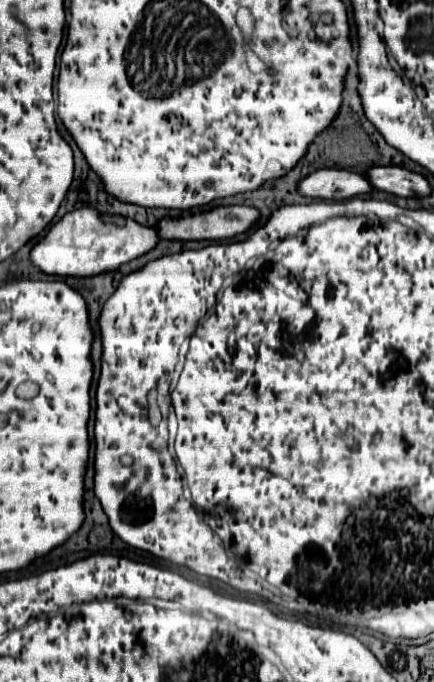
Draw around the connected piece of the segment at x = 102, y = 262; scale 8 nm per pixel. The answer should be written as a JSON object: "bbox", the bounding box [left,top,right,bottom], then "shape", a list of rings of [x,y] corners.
{"bbox":[30,207,158,277],"shape":[[[80,207],[66,213],[50,231],[34,243],[30,261],[50,275],[74,275],[92,277],[104,271],[114,271],[122,263],[132,261],[158,243],[154,227],[142,227],[136,221],[122,215],[100,215],[92,207]]]}

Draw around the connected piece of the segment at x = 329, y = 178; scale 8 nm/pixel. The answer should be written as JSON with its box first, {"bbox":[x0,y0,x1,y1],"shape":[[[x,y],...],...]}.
{"bbox":[298,169,372,201],"shape":[[[318,169],[298,181],[300,195],[326,201],[342,201],[370,191],[372,187],[364,175],[346,169]]]}

